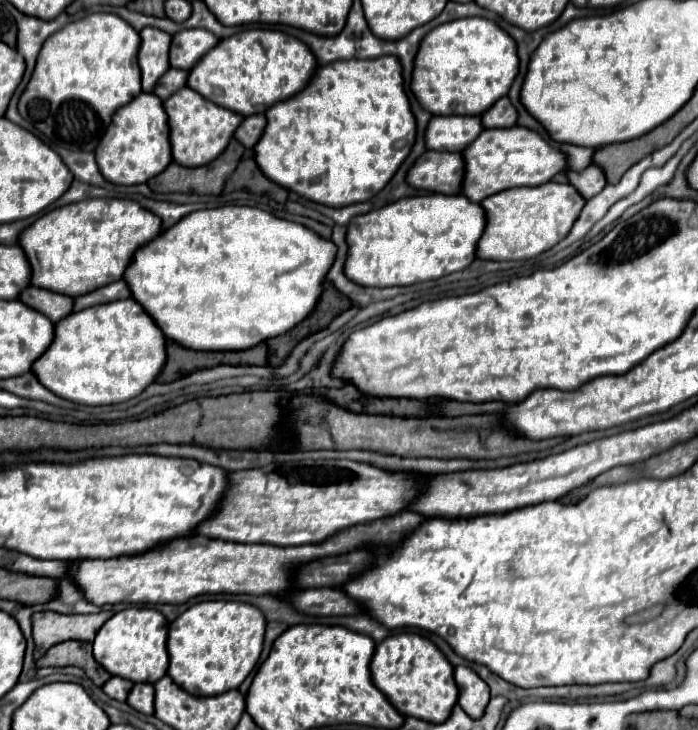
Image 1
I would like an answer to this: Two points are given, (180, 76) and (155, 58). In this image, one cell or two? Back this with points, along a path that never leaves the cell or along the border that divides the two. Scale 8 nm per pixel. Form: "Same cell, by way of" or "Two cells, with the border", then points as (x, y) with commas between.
Two cells, with the border (152, 93), (154, 87), (157, 85), (157, 82), (159, 82), (159, 80), (172, 67)

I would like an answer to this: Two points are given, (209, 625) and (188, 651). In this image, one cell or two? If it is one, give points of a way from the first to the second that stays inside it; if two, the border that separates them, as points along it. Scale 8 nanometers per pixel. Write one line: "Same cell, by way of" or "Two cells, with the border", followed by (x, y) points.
Same cell, by way of (200, 640)

